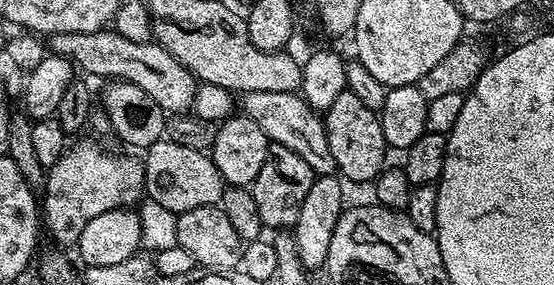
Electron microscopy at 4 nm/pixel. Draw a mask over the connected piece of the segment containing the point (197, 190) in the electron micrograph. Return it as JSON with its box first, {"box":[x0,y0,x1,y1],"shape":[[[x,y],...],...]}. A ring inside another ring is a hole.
{"box":[143,140,225,214],"shape":[[[160,140],[145,150],[143,164],[143,188],[150,201],[162,204],[174,214],[184,214],[193,208],[219,206],[223,200],[225,183],[210,153],[186,146],[183,142]]]}

